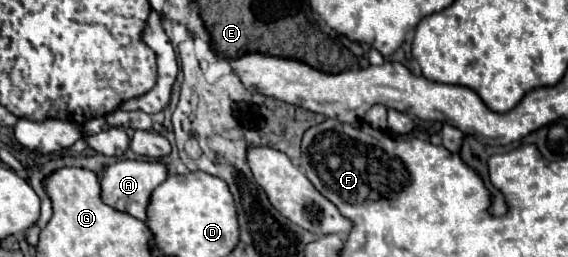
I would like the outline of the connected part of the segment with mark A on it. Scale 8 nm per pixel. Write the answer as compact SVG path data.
M121 159L113 165L109 165L101 177L101 199L109 207L121 213L129 213L141 221L147 219L147 203L157 185L161 185L167 179L167 167L157 159L157 161L131 161L131 159Z

